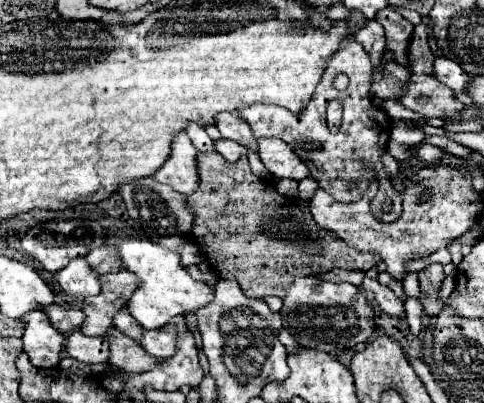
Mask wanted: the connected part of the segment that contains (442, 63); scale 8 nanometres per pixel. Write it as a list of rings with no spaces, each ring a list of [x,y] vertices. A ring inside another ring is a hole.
[[[433,55],[433,75],[453,91],[465,91],[467,73],[455,61],[443,55]]]

